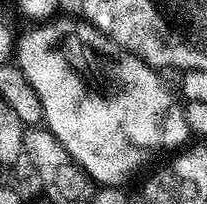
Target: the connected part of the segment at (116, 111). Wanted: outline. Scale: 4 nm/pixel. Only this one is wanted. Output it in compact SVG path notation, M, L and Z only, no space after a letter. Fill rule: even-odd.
M58 17L53 21L35 27L38 27L35 31L30 31L23 39L21 36L17 40L16 65L22 70L24 77L28 77L28 81L40 97L45 126L49 127L50 132L58 138L60 145L64 145L64 149L68 149L68 153L74 159L74 162L79 163L93 177L95 184L122 187L141 169L142 162L153 151L171 150L170 152L173 152L175 149L181 148L191 138L188 121L184 121L183 104L173 94L170 94L168 89L164 89L159 72L155 68L149 67L142 59L137 59L135 55L131 55L129 51L123 51L121 47L115 47L114 42L103 31L96 30L89 21L79 21L74 17Z

